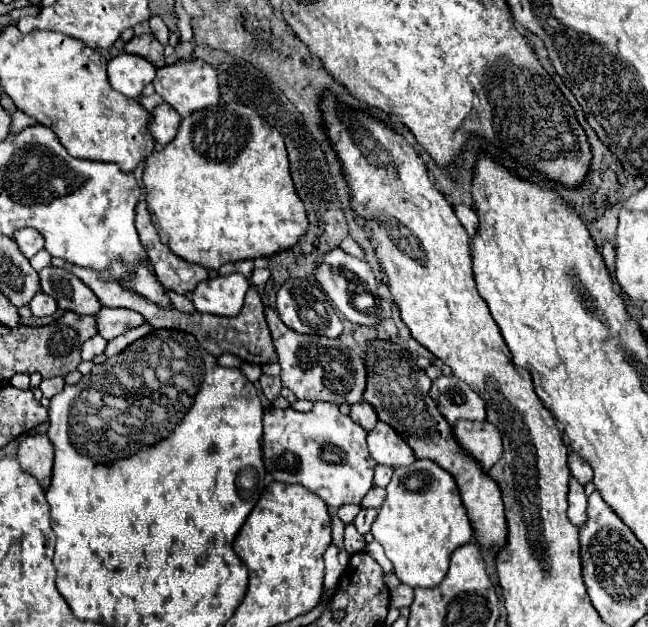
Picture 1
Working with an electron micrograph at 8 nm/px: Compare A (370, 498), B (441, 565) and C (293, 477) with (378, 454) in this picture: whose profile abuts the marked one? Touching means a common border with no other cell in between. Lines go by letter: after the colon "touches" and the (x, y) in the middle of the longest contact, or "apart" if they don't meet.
A: apart
B: touches (405, 465)
C: touches (369, 451)

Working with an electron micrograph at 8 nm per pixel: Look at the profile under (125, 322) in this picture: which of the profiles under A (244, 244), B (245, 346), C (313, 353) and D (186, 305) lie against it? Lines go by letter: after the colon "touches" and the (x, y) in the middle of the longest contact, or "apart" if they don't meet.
A: apart
B: touches (128, 309)
C: apart
D: apart

